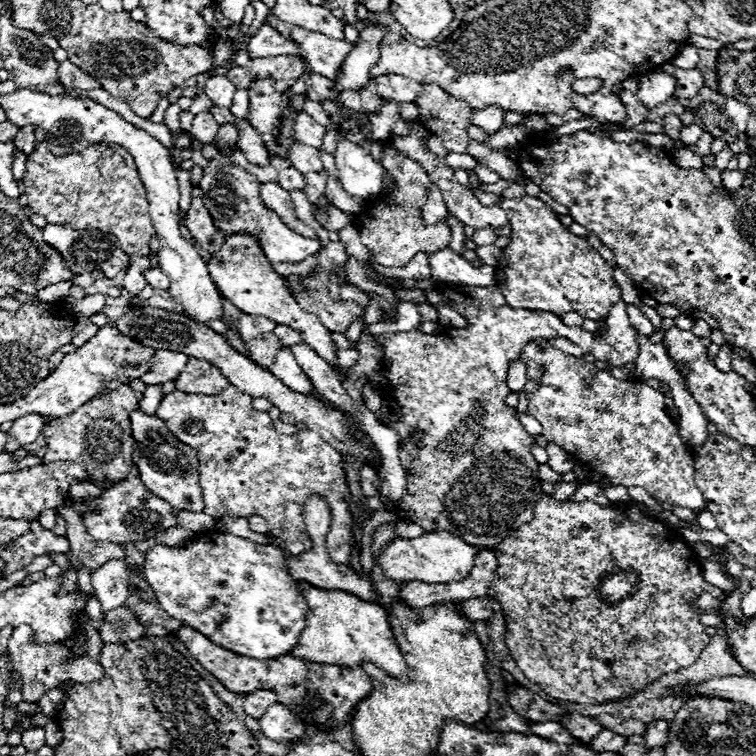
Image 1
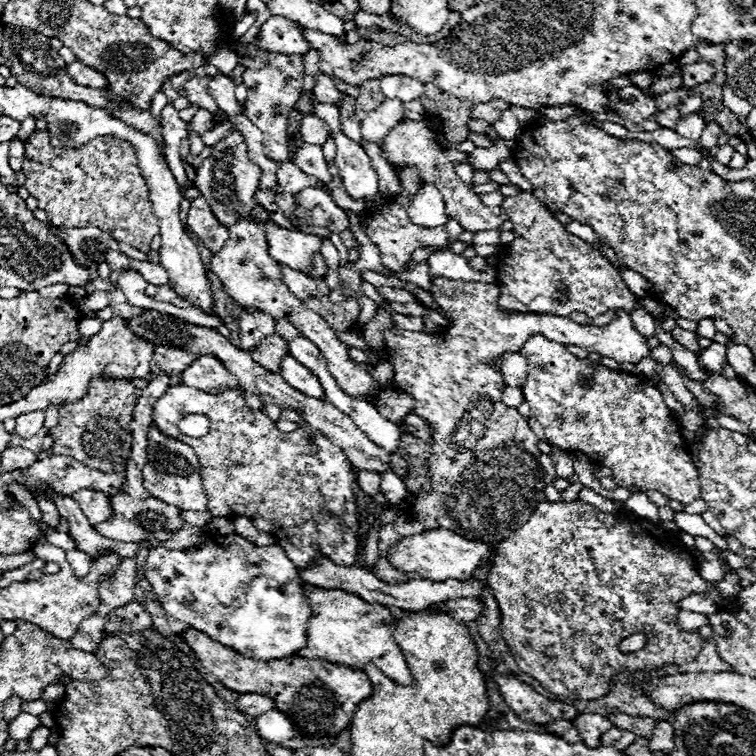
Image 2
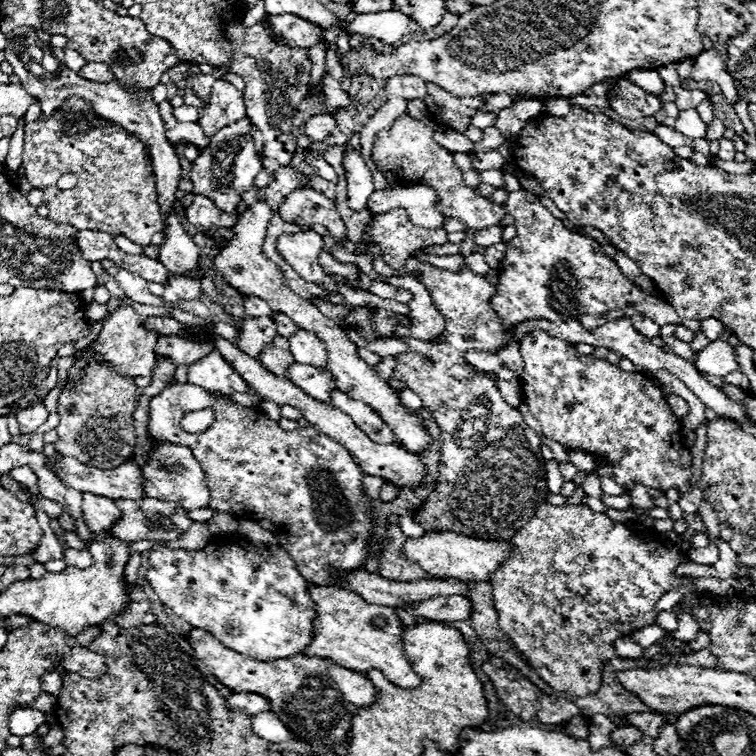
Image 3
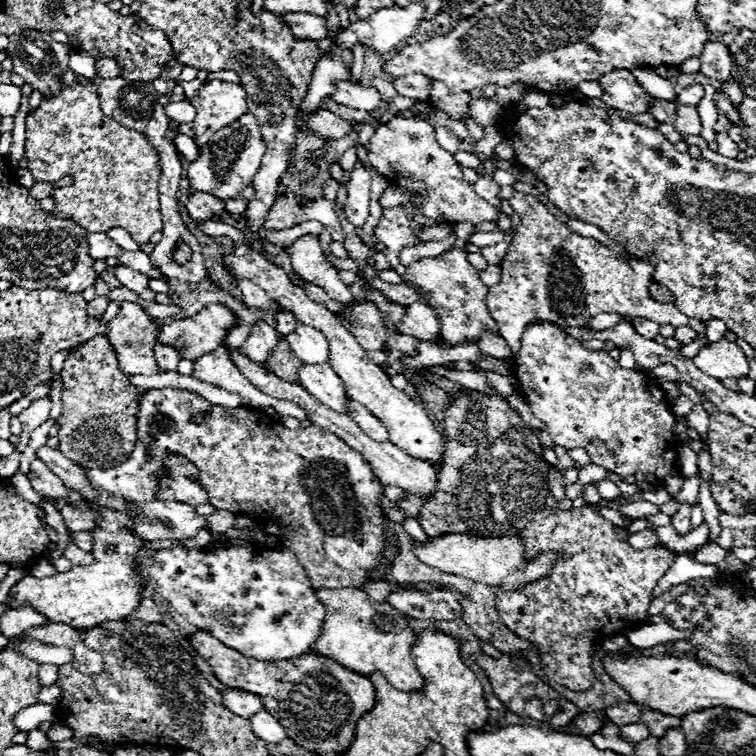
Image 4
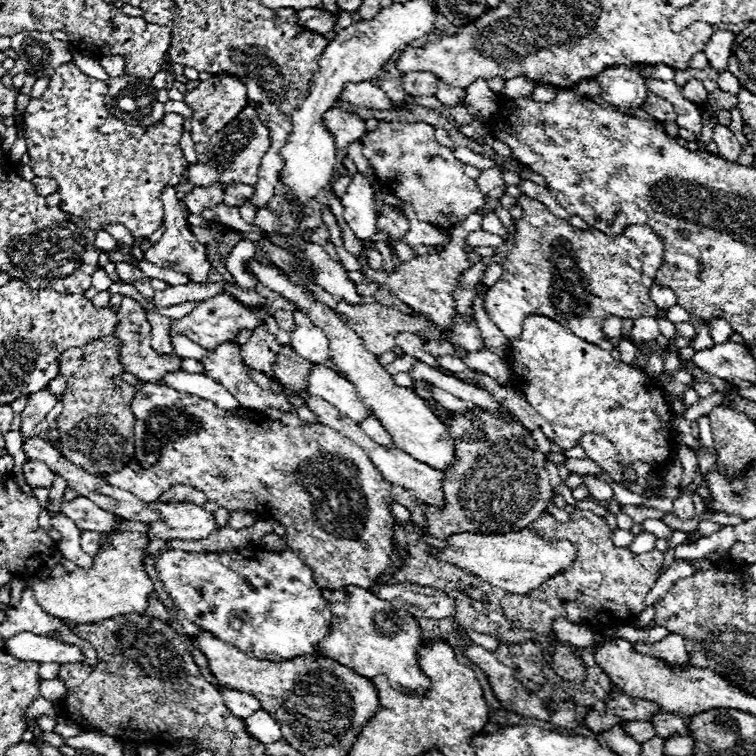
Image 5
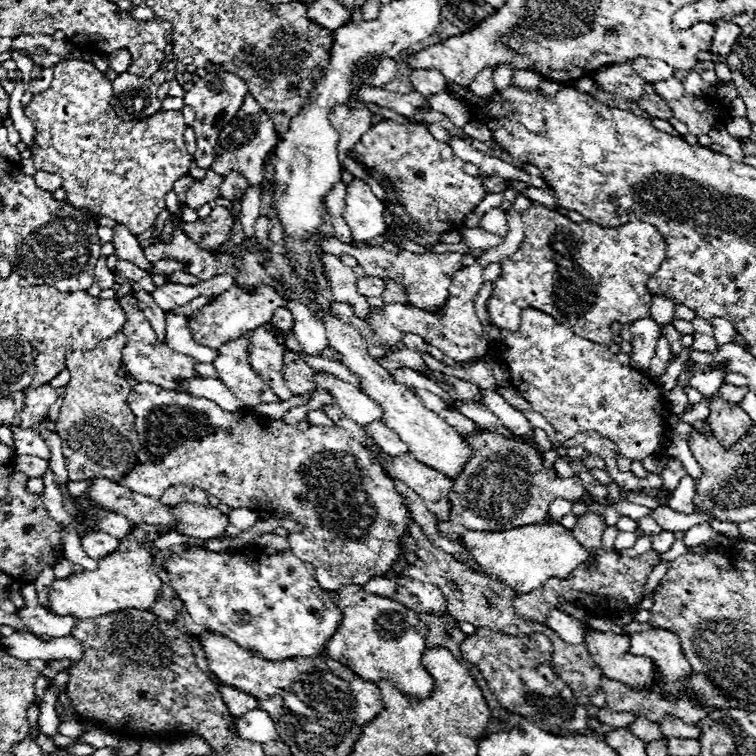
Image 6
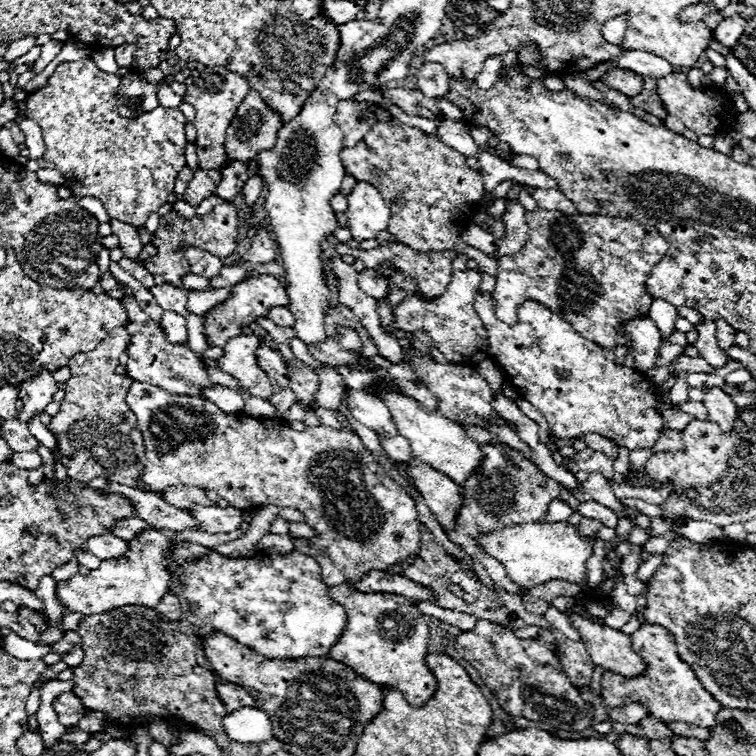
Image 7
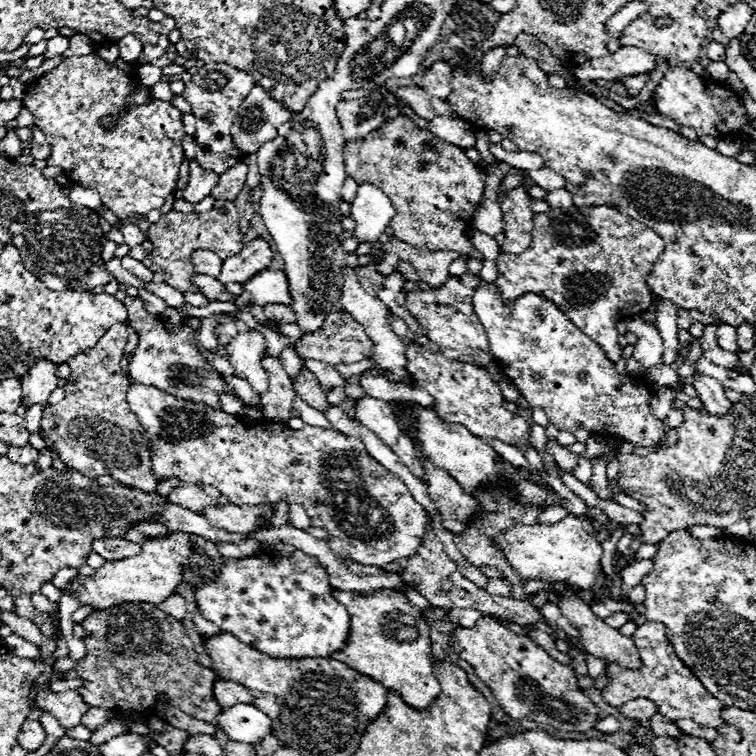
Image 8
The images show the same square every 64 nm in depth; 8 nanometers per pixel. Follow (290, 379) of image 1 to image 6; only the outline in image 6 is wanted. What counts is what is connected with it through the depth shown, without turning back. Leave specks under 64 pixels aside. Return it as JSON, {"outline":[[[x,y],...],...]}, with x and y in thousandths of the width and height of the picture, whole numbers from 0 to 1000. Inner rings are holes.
{"outline":[[[418,492],[418,511],[410,521],[415,519],[437,519],[444,537],[468,558],[474,558],[476,563],[495,558],[495,556],[505,556],[505,540],[500,534],[495,534],[484,521],[479,521],[476,513],[444,500],[442,495]]]}

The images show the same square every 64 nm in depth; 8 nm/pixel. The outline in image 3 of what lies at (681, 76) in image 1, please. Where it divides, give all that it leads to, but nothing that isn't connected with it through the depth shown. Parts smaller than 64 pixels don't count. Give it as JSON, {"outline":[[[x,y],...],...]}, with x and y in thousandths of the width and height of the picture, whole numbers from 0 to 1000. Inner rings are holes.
{"outline":[[[937,66],[937,69],[929,69],[918,87],[915,87],[915,95],[913,95],[913,106],[939,106],[939,108],[950,108],[952,116],[955,116],[955,124],[960,127],[963,138],[974,138],[976,132],[976,124],[974,124],[974,116],[971,116],[971,103],[963,98],[960,93],[960,85],[952,79],[952,74],[947,71],[947,66]]]}

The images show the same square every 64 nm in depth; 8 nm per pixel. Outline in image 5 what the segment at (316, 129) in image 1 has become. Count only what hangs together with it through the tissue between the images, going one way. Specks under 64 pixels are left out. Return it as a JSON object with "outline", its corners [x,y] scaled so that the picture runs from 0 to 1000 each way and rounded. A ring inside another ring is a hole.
{"outline":[[[434,146],[429,153],[429,167],[437,172],[437,177],[442,180],[444,185],[444,194],[452,196],[458,190],[466,190],[471,188],[479,177],[481,177],[481,164],[484,159],[468,153],[468,151],[460,151],[455,146]]]}

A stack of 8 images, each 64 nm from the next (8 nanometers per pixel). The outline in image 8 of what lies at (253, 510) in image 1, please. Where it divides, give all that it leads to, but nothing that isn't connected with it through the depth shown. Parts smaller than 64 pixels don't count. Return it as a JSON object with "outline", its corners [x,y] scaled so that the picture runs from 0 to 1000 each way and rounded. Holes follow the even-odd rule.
{"outline":[[[175,508],[169,516],[169,534],[172,542],[180,548],[183,558],[188,561],[196,582],[198,582],[198,595],[201,595],[201,624],[209,632],[209,638],[222,635],[222,632],[235,632],[243,640],[270,640],[270,643],[283,643],[286,648],[291,648],[294,656],[299,656],[304,661],[304,667],[320,669],[320,667],[368,667],[368,664],[378,664],[378,667],[397,667],[405,672],[405,680],[410,683],[410,693],[418,698],[426,698],[434,704],[434,722],[442,728],[442,733],[447,733],[452,741],[466,741],[474,743],[479,749],[511,749],[526,738],[540,738],[548,735],[558,720],[558,709],[566,698],[566,685],[558,675],[558,669],[542,656],[537,640],[521,630],[516,622],[511,622],[503,611],[497,611],[481,593],[476,579],[468,577],[455,577],[444,569],[437,566],[421,566],[421,563],[402,563],[399,569],[384,569],[378,561],[365,561],[365,558],[354,558],[354,556],[344,556],[339,561],[325,561],[317,550],[307,550],[299,548],[294,542],[286,542],[280,537],[272,537],[267,532],[254,532],[254,529],[243,529],[243,526],[230,526],[204,511],[190,511],[190,508]]]}

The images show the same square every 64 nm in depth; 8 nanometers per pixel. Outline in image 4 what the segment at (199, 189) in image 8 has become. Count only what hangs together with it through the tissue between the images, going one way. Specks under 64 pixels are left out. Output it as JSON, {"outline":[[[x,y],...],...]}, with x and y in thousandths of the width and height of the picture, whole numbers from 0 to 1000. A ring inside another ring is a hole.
{"outline":[[[270,254],[251,257],[246,265],[246,278],[257,294],[259,291],[280,291],[280,286],[286,286],[286,283],[299,283],[296,267],[283,262],[280,257],[270,257]]]}

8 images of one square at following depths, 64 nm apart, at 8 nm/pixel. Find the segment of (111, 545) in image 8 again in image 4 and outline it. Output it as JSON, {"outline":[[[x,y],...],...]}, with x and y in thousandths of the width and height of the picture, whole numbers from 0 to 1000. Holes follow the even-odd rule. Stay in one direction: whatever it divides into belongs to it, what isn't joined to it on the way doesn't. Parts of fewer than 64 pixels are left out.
{"outline":[[[119,704],[95,706],[95,714],[98,714],[98,720],[101,720],[103,725],[108,725],[108,728],[114,728],[114,730],[122,728],[122,709],[119,709]]]}

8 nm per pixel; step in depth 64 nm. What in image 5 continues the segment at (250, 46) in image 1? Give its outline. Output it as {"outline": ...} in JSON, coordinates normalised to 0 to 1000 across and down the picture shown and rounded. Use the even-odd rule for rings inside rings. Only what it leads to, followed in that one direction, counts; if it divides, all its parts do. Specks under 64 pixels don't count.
{"outline":[[[405,11],[394,16],[394,32],[405,40],[415,40],[421,45],[434,45],[442,32],[444,32],[447,21],[439,21],[434,13],[418,13],[418,11]]]}

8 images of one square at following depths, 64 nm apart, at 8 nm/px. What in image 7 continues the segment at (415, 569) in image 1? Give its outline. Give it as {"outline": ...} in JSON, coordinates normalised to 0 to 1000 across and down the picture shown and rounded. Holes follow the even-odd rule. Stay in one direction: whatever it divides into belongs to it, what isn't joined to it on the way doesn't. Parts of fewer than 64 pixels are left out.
{"outline":[[[712,690],[712,693],[683,693],[683,696],[672,696],[667,701],[659,704],[648,704],[648,706],[632,706],[632,720],[640,725],[643,733],[648,733],[651,738],[656,738],[667,751],[672,765],[685,772],[688,778],[706,778],[712,772],[720,772],[722,767],[754,767],[754,770],[767,770],[775,762],[775,741],[783,735],[783,720],[772,717],[765,704],[762,696],[754,696],[746,690]]]}

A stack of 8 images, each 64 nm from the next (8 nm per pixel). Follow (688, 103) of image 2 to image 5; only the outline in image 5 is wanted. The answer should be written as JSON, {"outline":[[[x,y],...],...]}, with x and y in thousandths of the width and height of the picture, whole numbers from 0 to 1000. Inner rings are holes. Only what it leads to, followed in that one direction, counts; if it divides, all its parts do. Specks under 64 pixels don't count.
{"outline":[[[913,106],[905,116],[902,116],[902,124],[905,124],[905,130],[907,132],[913,132],[913,135],[931,135],[934,130],[937,130],[937,122],[931,119],[931,114],[929,114],[929,108],[926,106]]]}

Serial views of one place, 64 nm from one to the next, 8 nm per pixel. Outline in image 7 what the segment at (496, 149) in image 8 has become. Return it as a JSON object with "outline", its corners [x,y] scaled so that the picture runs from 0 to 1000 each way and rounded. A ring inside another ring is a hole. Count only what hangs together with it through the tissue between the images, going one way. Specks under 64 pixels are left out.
{"outline":[[[677,206],[675,214],[680,220],[685,220],[685,222],[693,222],[693,225],[714,225],[712,214],[706,209],[701,209],[701,206]]]}

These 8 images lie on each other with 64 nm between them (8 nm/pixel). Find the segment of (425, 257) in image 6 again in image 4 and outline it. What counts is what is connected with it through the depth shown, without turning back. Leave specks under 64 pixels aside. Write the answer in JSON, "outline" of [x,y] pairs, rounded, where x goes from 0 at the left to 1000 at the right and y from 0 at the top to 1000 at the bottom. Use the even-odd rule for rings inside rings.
{"outline":[[[606,295],[601,307],[606,310],[606,317],[598,331],[587,333],[585,339],[577,341],[558,341],[545,347],[537,354],[534,368],[545,370],[550,378],[556,378],[563,386],[566,399],[577,407],[577,415],[582,421],[582,450],[587,458],[606,458],[606,455],[630,455],[638,444],[638,439],[659,439],[659,429],[646,413],[643,405],[643,392],[646,392],[646,378],[638,376],[632,357],[627,357],[619,344],[616,333],[611,325],[616,323],[616,315],[628,304],[624,295]],[[495,368],[495,373],[489,373],[489,381],[495,384],[503,384],[511,394],[519,397],[530,403],[542,403],[545,399],[553,397],[553,389],[545,378],[540,376],[532,376],[532,378],[521,378],[521,376],[513,376],[513,373],[505,373],[503,368]]]}

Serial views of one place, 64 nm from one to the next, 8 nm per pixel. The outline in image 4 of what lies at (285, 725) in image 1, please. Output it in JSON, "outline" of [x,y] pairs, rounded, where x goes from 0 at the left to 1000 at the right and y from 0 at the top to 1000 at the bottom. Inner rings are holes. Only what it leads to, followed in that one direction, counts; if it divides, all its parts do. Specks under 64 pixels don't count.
{"outline":[[[344,939],[341,944],[336,944],[336,947],[331,950],[331,958],[333,958],[336,971],[339,971],[344,979],[354,981],[354,984],[365,984],[365,981],[373,981],[373,979],[378,976],[378,966],[376,966],[376,963],[370,960],[370,955],[368,955],[360,944],[354,944],[352,939]]]}

